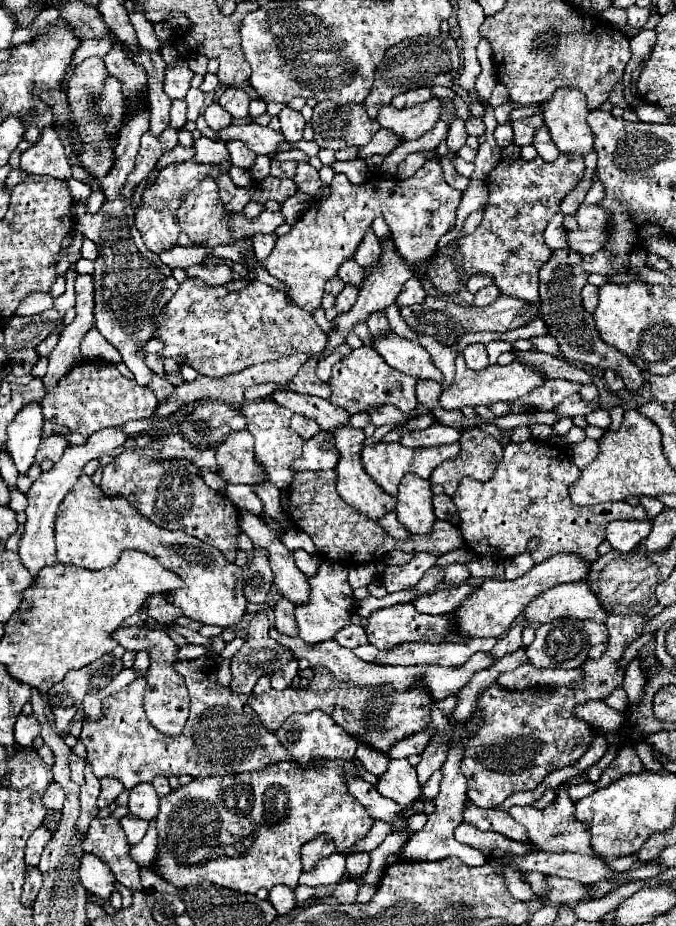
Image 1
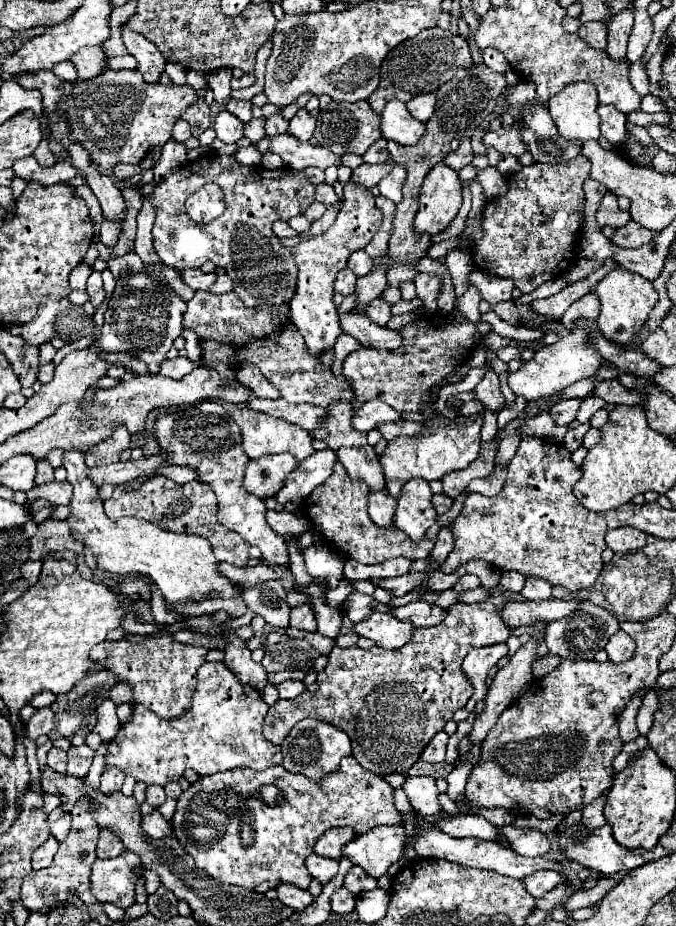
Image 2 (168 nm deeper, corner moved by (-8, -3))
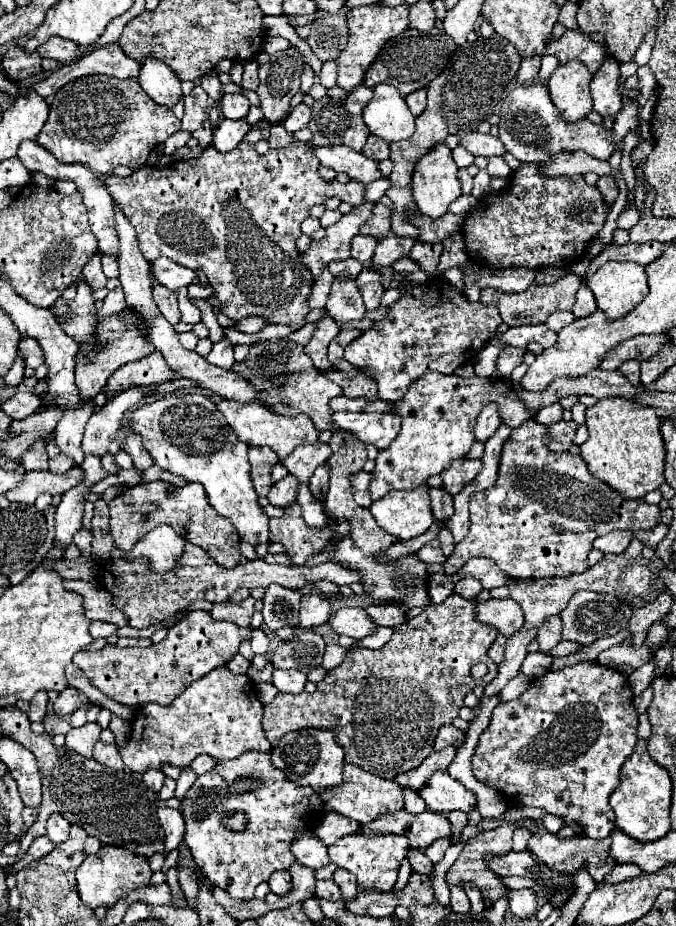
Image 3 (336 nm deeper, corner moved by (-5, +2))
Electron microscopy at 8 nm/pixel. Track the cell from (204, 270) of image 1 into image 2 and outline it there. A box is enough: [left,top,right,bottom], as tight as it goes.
[180,269,216,291]

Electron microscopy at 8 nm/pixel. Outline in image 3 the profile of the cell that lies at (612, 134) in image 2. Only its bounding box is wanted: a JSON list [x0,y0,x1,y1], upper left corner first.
[591,56,623,118]

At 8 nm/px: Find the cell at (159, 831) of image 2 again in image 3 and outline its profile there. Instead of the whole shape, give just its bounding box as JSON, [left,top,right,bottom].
[157,808,185,850]

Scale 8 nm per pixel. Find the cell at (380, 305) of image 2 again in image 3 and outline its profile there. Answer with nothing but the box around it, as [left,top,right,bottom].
[361,282,385,310]

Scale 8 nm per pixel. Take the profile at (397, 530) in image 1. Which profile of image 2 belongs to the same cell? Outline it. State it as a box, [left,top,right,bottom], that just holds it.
[368,491,396,527]

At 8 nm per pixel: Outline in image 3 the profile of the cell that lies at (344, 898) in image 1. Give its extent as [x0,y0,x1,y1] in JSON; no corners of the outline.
[315,880,341,900]

